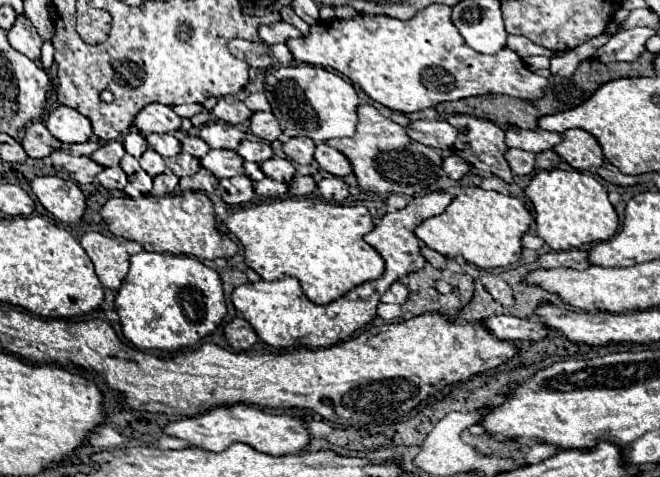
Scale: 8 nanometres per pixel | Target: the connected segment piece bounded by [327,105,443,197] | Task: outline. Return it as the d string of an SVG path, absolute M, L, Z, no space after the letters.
M359 105L357 109L359 125L351 139L327 141L331 147L349 157L357 183L373 193L397 193L405 197L415 197L427 193L439 179L443 159L437 149L413 141L405 127L383 117L373 105Z

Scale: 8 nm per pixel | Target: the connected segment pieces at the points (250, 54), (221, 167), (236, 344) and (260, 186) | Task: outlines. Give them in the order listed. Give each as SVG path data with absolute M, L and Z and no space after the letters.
M233 39L229 43L229 51L237 59L243 59L245 63L249 63L255 69L267 69L271 65L269 49L263 43L253 43L253 41L247 41L247 39Z
M211 149L203 159L201 165L205 169L209 169L217 179L223 177L235 177L235 175L243 175L243 157L237 151L229 151L229 149Z
M233 319L225 325L225 337L235 351L245 351L257 343L257 335L245 319Z
M265 177L265 179L259 181L259 183L255 183L255 193L263 195L263 197L273 197L273 199L277 199L277 197L287 195L287 191L289 191L289 189L287 189L285 183L279 183L279 181L269 179L269 177Z

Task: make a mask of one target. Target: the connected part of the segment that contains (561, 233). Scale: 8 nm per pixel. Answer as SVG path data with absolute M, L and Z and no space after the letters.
M577 169L539 171L531 185L525 187L525 193L535 207L537 235L555 251L607 241L617 233L619 219L615 207L607 199L605 187L589 173Z

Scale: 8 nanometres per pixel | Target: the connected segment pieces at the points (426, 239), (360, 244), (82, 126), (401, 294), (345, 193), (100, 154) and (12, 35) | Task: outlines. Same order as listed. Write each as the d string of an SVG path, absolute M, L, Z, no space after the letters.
M465 187L461 195L453 197L449 207L435 217L425 219L415 235L433 251L451 257L465 259L479 269L507 267L521 257L521 237L527 233L533 221L531 211L515 197L501 195L497 191L485 191L481 187Z
M287 197L243 207L225 219L225 227L241 241L247 267L265 281L285 277L299 279L303 293L317 305L327 305L349 289L377 279L385 269L381 255L363 241L363 235L373 229L373 219L365 207Z
M59 105L53 109L45 121L49 133L61 143L85 143L91 137L91 123L77 109Z
M393 283L387 291L385 291L385 295L381 297L381 301L383 303L405 303L407 301L407 297L409 297L409 289L403 285L403 283Z
M341 177L321 179L317 187L319 187L319 191L321 191L321 195L323 195L325 201L341 203L341 201L345 201L349 197L349 187L347 187L347 183Z
M107 141L91 155L91 159L103 167L117 167L123 155L125 155L125 147L121 141Z
M19 15L17 21L15 21L15 25L13 25L13 29L7 33L7 37L9 37L9 43L11 43L11 47L15 51L27 55L33 61L39 59L43 39L39 37L37 29L33 27L33 23L27 17Z

